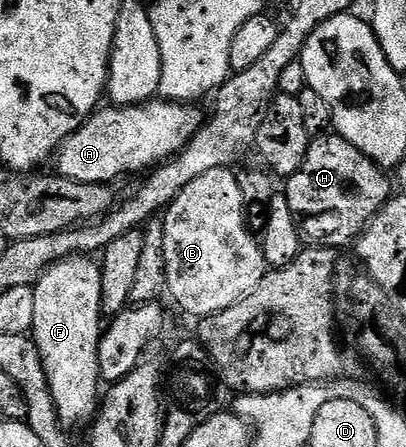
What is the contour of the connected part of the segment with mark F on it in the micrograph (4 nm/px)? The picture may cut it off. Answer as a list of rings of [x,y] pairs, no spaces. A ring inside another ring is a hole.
[[[89,258],[61,260],[52,264],[32,285],[35,322],[31,339],[43,362],[57,417],[69,430],[92,425],[99,407],[97,384],[102,383],[99,346],[103,331],[101,270],[91,261]]]

